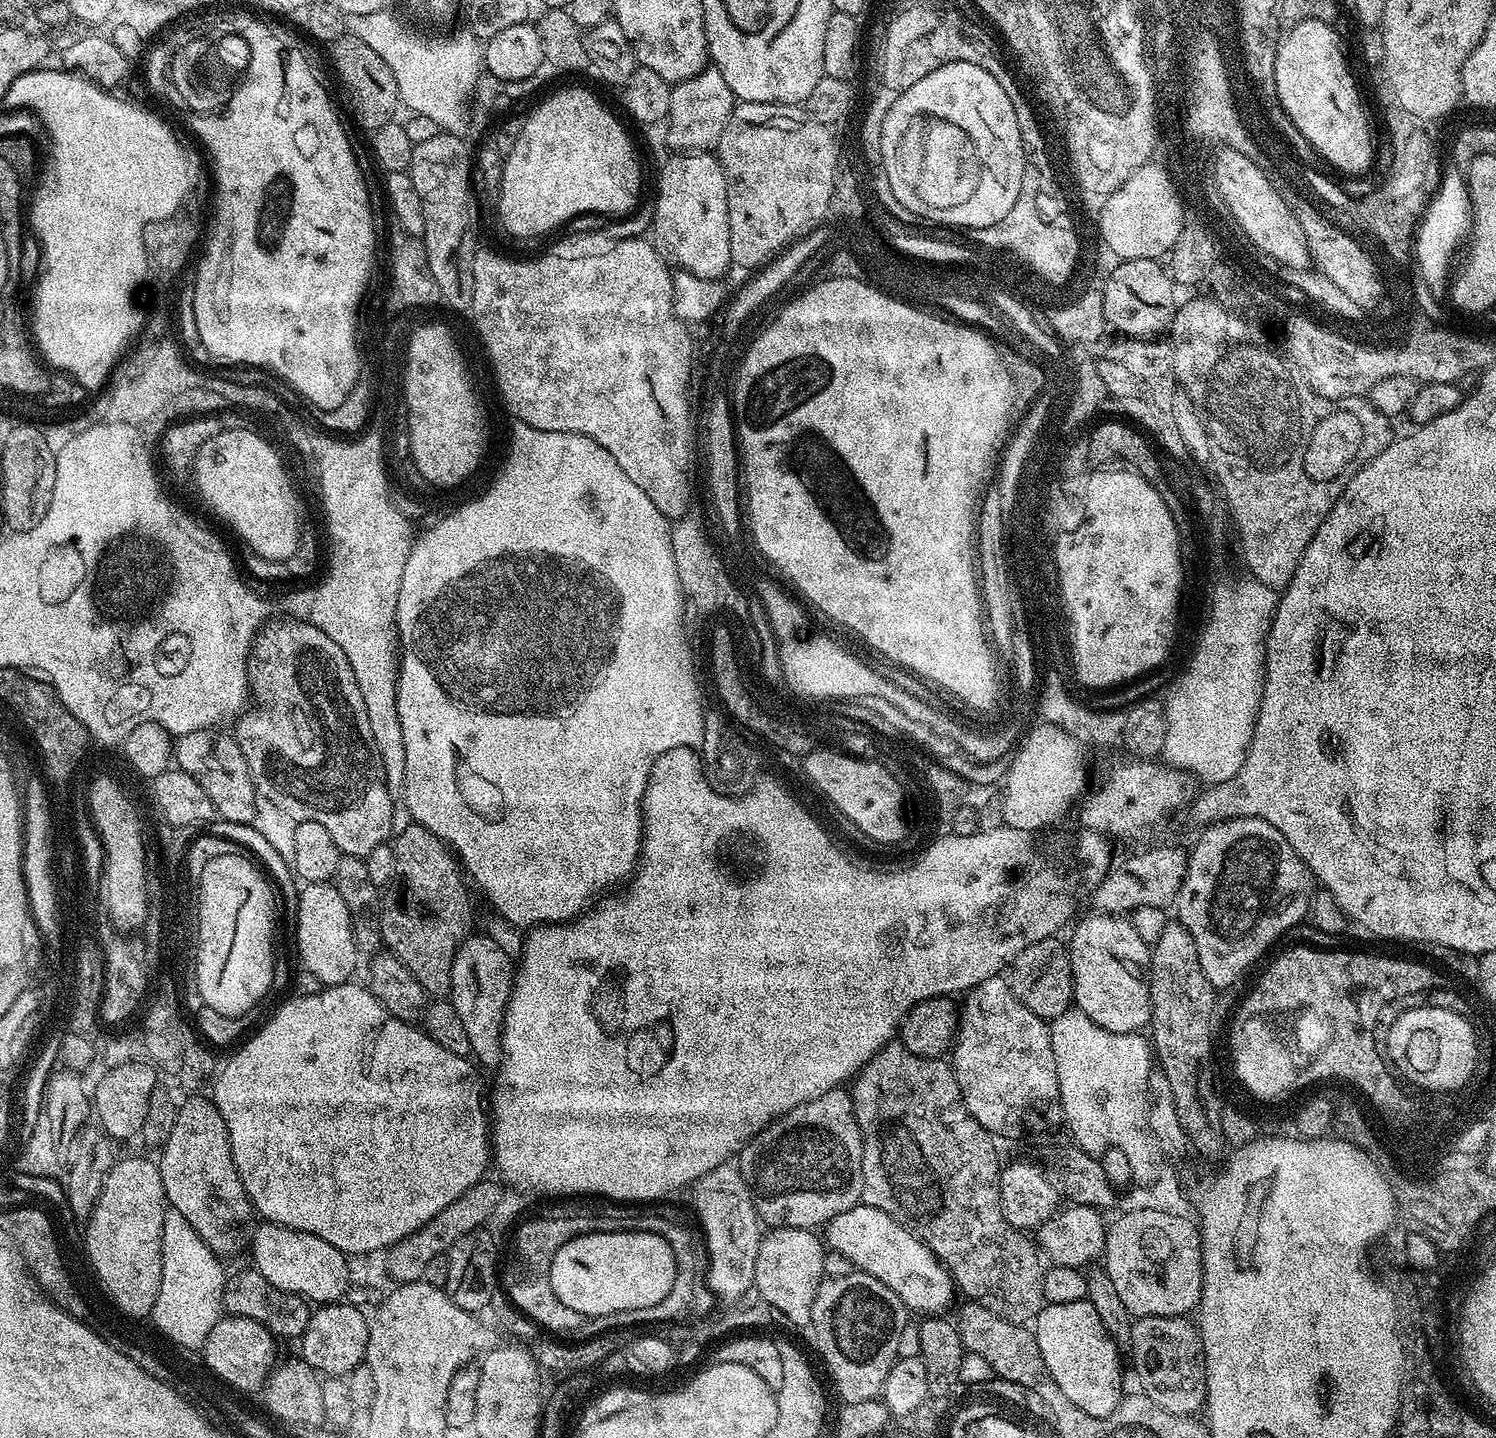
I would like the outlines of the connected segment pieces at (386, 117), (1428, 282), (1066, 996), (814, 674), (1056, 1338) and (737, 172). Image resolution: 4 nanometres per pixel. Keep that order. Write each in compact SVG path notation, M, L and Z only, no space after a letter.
M343 34L330 44L332 64L336 67L336 76L342 87L348 91L348 100L352 103L352 112L356 120L368 134L377 132L382 126L393 123L392 116L400 104L398 86L394 82L394 74L370 46L355 34Z
M1445 167L1440 178L1440 187L1427 208L1423 210L1422 219L1415 233L1414 249L1415 263L1418 265L1419 279L1423 287L1428 287L1434 295L1445 295L1450 284L1448 263L1456 252L1460 243L1465 243L1472 226L1472 199L1468 197L1466 176L1461 169Z
M1060 938L1034 942L1034 946L1026 946L1022 954L1010 965L1010 983L1014 994L1038 1018L1046 1022L1057 1020L1063 1012L1073 1007L1072 994L1072 954L1067 943Z
M764 588L764 600L768 600L768 612L772 612L772 624L776 624L776 636L780 636L780 648L784 648L784 668L788 668L788 680L800 688L800 692L816 692L818 698L828 698L830 701L847 701L848 697L856 696L856 692L876 692L876 696L884 696L884 700L892 700L892 705L900 704L899 715L910 722L920 722L924 730L942 738L942 724L934 722L934 706L926 706L922 698L914 698L914 694L906 694L894 682L890 682L882 674L870 670L856 657L855 651L835 644L833 637L826 634L823 640L816 640L820 634L816 630L808 630L808 620L804 612L781 588Z
M1089 1300L1062 1302L1061 1304L1045 1303L1044 1308L1036 1315L1034 1331L1038 1350L1046 1362L1046 1370L1058 1382L1058 1390L1094 1418L1106 1418L1117 1408L1122 1399L1120 1392L1120 1356L1121 1349L1112 1341L1098 1310Z
M740 102L733 107L730 118L724 123L722 138L714 152L728 187L726 198L732 264L745 270L759 270L776 259L782 244L808 231L816 220L820 220L824 200L828 200L828 184L832 184L832 140L828 140L824 128L809 123L803 107Z

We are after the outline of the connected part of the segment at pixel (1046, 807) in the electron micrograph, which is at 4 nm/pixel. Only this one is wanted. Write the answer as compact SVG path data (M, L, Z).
M1043 722L1037 723L1011 757L1006 773L1008 789L1004 792L1003 823L1010 828L1036 832L1062 819L1071 810L1071 804L1075 805L1085 795L1084 767L1086 761L1077 755L1075 745L1067 736L1047 728Z

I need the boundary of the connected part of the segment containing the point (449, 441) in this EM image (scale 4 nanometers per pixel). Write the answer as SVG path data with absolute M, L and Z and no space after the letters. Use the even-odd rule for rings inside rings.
M428 324L424 332L416 328L406 340L406 359L403 362L403 407L408 407L408 443L411 463L416 463L419 479L429 484L437 484L446 490L463 485L468 475L480 464L484 456L484 412L480 400L472 389L464 356L452 337L452 332L444 324Z

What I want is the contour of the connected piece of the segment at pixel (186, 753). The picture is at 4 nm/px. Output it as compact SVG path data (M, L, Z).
M203 728L175 737L172 745L174 761L178 768L190 774L194 782L198 782L198 786L202 786L202 790L206 790L210 802L216 801L221 821L247 824L253 819L258 793L252 784L252 775L246 766L246 758L237 737L232 734L227 736L220 731L216 728Z

